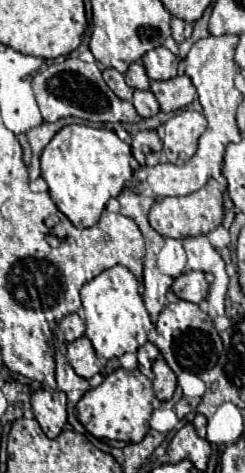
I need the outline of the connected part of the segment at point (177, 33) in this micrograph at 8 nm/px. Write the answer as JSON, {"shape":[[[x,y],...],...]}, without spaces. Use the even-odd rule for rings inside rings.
{"shape":[[[177,17],[171,19],[171,29],[173,29],[173,39],[177,43],[183,43],[189,37],[189,33],[191,33],[191,25],[187,25],[185,21],[181,21]]]}

